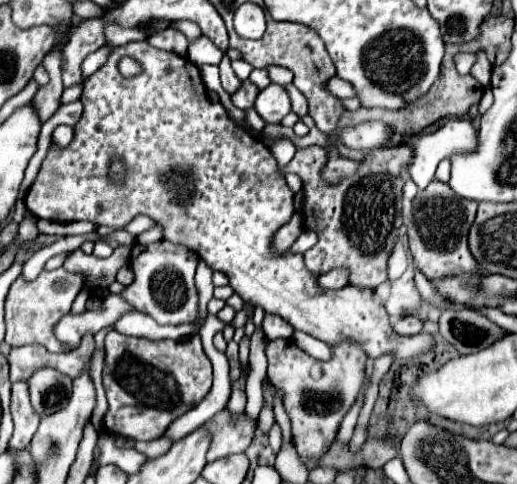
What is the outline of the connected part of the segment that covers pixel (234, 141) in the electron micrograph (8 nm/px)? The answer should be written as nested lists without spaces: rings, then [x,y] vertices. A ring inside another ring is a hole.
[[[130,41],[122,47],[114,47],[108,61],[84,81],[80,99],[84,113],[74,127],[74,139],[66,147],[58,147],[56,143],[50,145],[48,155],[28,190],[25,205],[32,215],[60,223],[90,221],[94,225],[124,229],[138,213],[142,213],[152,217],[164,229],[164,239],[196,251],[212,271],[228,275],[230,287],[244,299],[244,303],[262,307],[268,315],[282,317],[296,331],[304,331],[330,347],[350,341],[364,349],[368,359],[392,355],[396,361],[414,359],[434,349],[434,337],[428,333],[412,337],[398,335],[374,291],[350,285],[324,291],[316,285],[316,277],[306,269],[302,255],[272,253],[272,235],[294,215],[294,195],[284,177],[278,177],[278,161],[274,155],[258,139],[250,137],[240,125],[236,125],[222,103],[210,103],[204,81],[194,63],[184,61],[184,57],[176,53],[156,49],[148,45],[148,41]],[[124,55],[134,57],[144,65],[144,73],[138,79],[124,79],[118,73],[118,59]],[[114,157],[118,157],[124,167],[122,183],[108,177]]]

